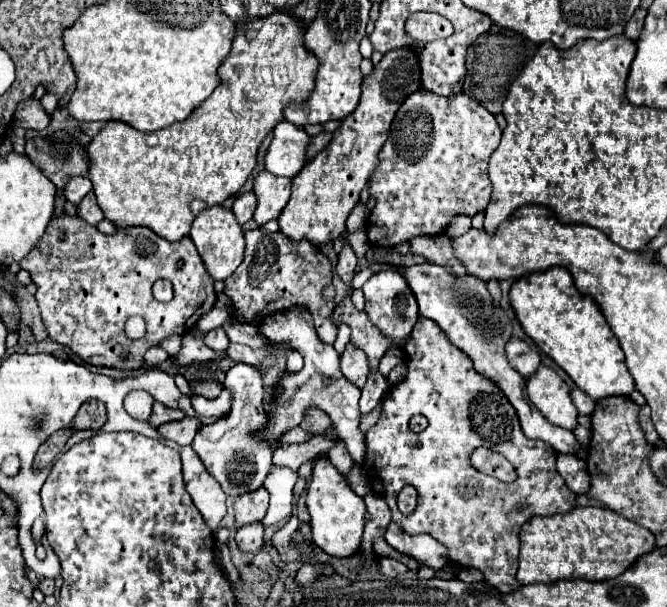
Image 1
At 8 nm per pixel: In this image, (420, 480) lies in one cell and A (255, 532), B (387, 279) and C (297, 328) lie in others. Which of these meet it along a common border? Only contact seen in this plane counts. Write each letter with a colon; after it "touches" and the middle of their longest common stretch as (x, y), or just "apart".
A: apart
B: touches (414, 325)
C: touches (365, 450)

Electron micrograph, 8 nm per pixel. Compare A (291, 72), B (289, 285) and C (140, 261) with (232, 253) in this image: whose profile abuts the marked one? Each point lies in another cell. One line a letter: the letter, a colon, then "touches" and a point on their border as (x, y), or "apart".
A: touches (191, 225)
B: touches (242, 258)
C: touches (200, 257)

